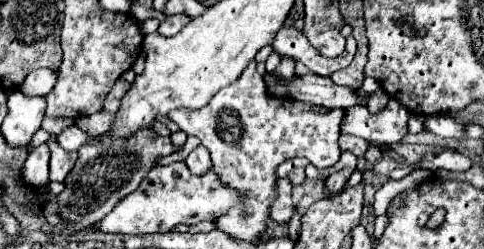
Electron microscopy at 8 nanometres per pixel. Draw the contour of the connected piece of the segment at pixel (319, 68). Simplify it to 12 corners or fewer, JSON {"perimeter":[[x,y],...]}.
{"perimeter":[[283,26],[273,40],[279,56],[329,76],[349,66],[355,38],[347,36],[341,56],[325,58],[301,30]]}

